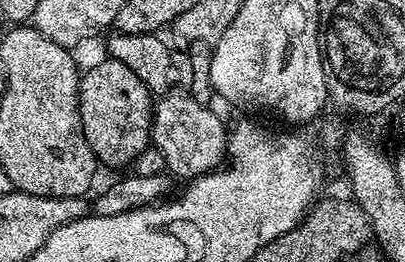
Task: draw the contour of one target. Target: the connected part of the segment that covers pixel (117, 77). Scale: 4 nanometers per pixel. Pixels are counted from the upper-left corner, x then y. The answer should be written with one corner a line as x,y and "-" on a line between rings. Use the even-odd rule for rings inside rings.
104,59
80,76
79,114
85,139
100,166
130,166
152,144
153,94
125,63

